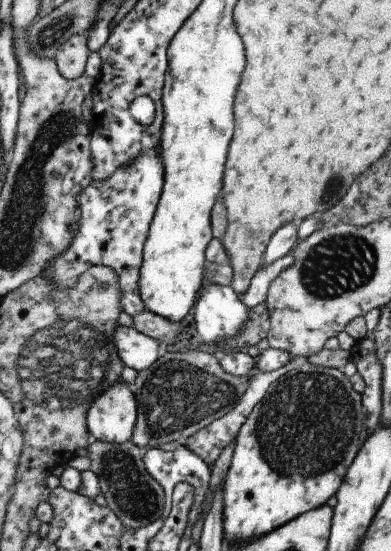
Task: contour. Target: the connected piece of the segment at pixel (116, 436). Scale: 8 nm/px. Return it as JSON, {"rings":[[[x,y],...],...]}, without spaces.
{"rings":[[[115,381],[86,410],[86,429],[90,439],[119,444],[130,440],[136,419],[136,402],[128,384]]]}

